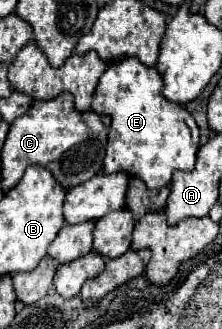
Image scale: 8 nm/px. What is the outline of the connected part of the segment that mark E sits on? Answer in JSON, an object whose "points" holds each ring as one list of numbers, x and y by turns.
{"points":[[135,58,115,60,101,76,93,106,99,114,111,116,109,144,103,172,127,172,141,178,147,188,161,188,171,182,173,170,193,170,199,148,199,128,185,106,163,96,163,76,155,66,147,68]]}

